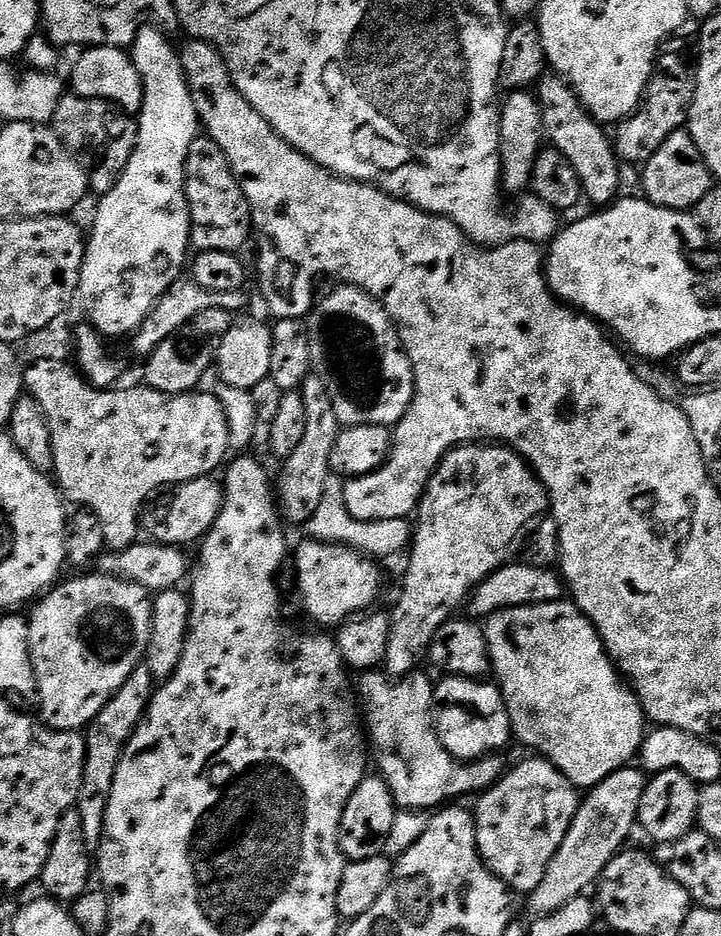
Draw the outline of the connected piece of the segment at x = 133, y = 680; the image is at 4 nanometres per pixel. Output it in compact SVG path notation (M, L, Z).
M138 666L129 676L127 683L120 688L116 695L109 700L106 707L97 714L85 733L85 766L82 779L83 795L79 797L81 841L85 851L94 856L104 840L105 808L108 801L108 792L116 772L116 764L123 755L123 748L133 730L144 716L148 703L151 700L152 682L145 667Z

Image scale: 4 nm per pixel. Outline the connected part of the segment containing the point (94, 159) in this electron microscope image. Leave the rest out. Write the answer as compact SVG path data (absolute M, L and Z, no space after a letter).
M64 94L57 104L51 123L64 147L88 175L89 189L93 193L103 194L113 188L136 145L136 120L119 104L113 104L110 100Z

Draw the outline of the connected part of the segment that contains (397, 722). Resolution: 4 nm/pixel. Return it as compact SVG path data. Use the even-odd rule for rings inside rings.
M409 675L401 684L391 684L388 680L368 680L364 692L368 695L368 705L363 705L362 712L366 717L366 736L370 741L370 752L376 755L376 764L380 767L379 775L392 793L395 803L404 808L439 809L449 802L456 802L459 796L468 796L487 792L506 771L496 754L489 754L479 760L455 760L440 745L434 729L434 684L424 676Z

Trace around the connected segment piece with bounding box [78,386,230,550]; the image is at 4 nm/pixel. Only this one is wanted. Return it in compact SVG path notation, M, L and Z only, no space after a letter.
M147 386L140 388L119 387L116 391L120 402L126 402L126 418L120 418L120 426L116 422L104 422L98 430L98 438L92 438L90 448L86 448L86 456L80 458L80 466L92 468L90 462L96 466L94 472L94 488L86 488L88 500L83 500L79 507L87 510L96 517L104 535L105 545L112 550L121 550L135 544L136 523L141 523L140 507L148 500L148 495L159 493L163 484L175 486L186 483L190 479L215 473L215 468L225 463L224 455L230 447L230 427L227 416L211 391L182 392L178 396L171 396L168 392L159 392Z

